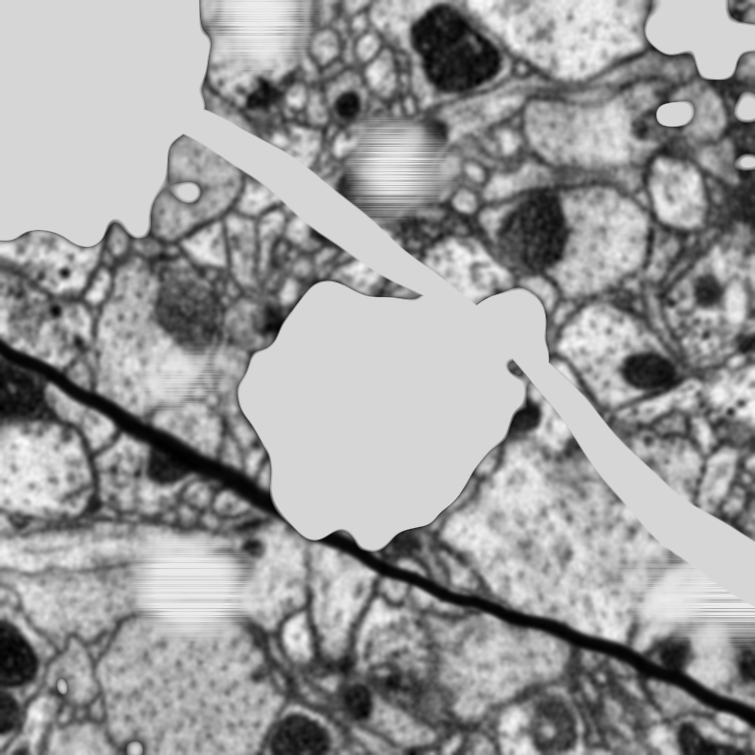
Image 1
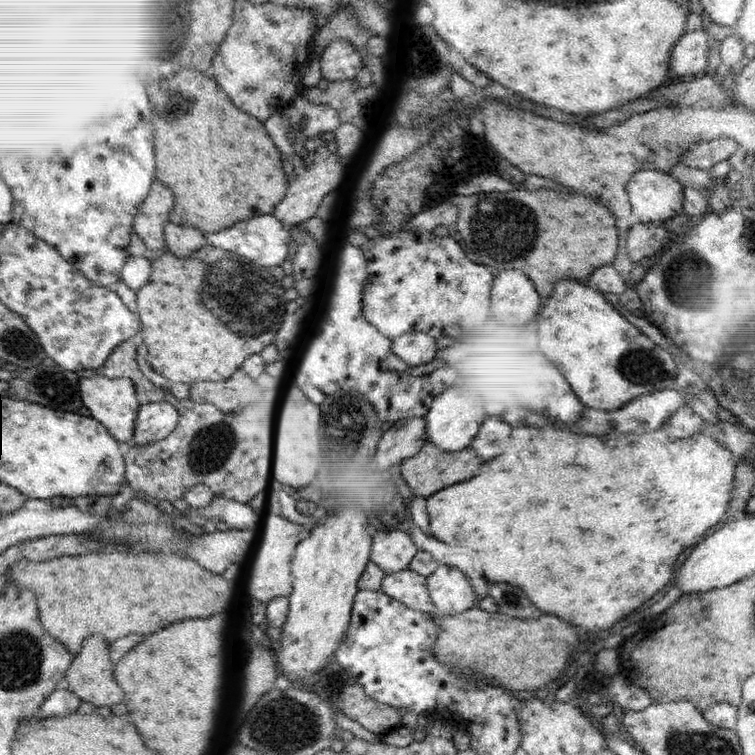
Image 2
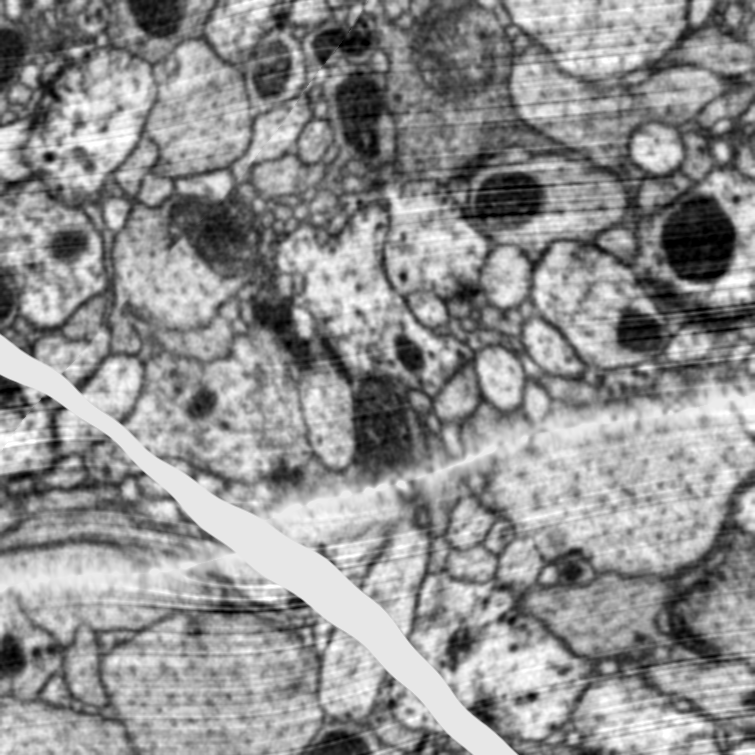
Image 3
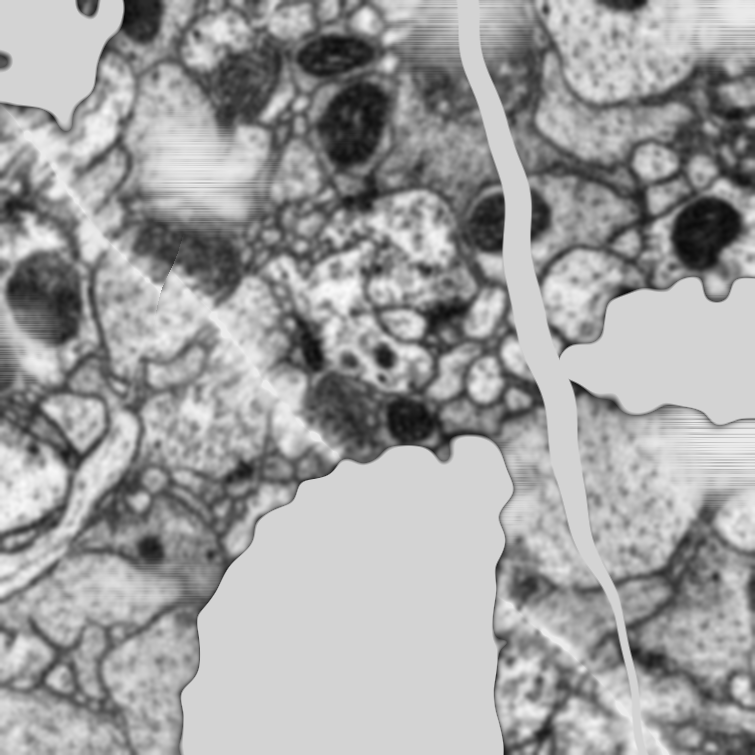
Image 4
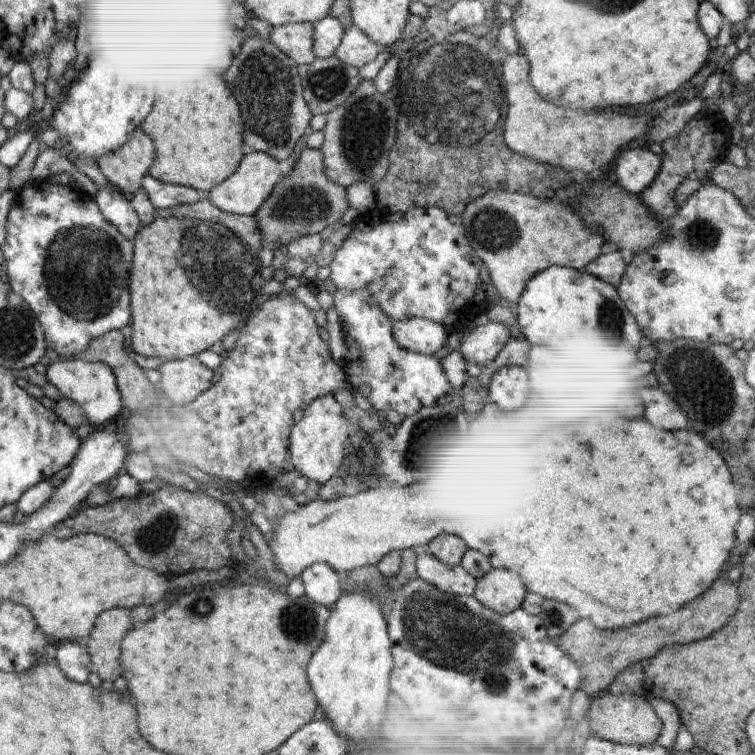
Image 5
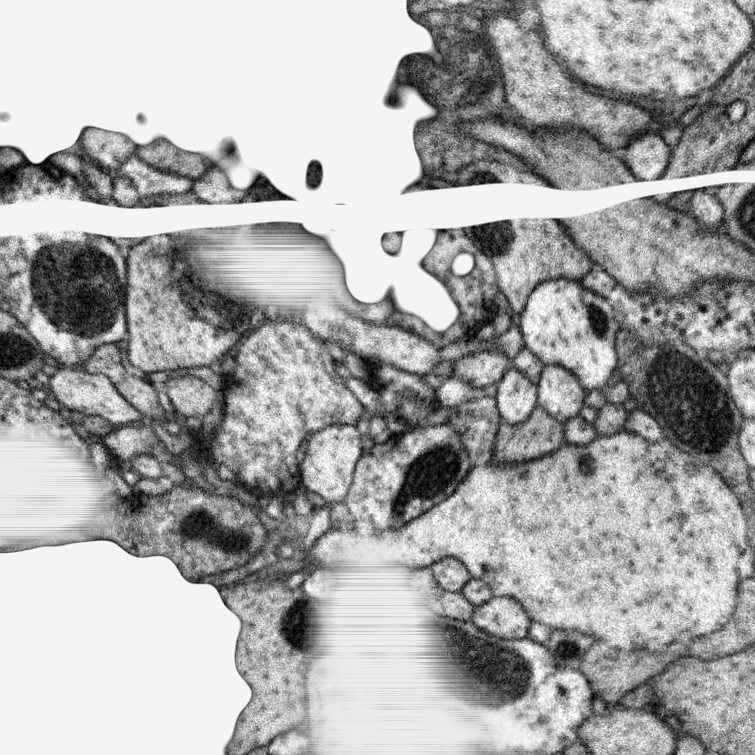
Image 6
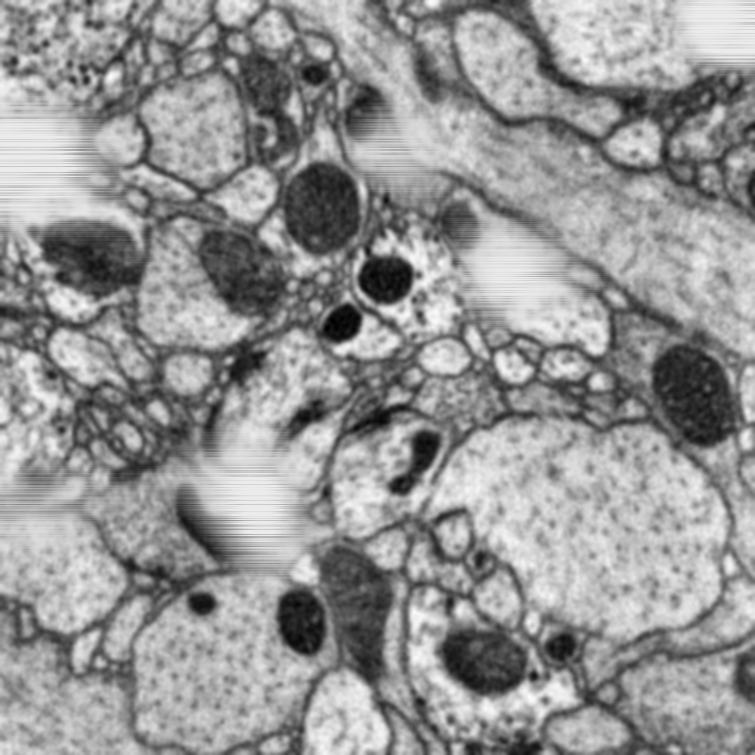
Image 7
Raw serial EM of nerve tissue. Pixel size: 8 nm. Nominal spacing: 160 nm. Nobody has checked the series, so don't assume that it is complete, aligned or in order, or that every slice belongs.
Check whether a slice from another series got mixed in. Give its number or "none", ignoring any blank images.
none

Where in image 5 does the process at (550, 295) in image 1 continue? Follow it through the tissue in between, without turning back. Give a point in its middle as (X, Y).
(481, 346)

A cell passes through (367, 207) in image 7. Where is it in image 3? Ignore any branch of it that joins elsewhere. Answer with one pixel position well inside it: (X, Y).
(318, 136)

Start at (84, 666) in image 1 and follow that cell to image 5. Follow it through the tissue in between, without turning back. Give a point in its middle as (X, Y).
(111, 627)

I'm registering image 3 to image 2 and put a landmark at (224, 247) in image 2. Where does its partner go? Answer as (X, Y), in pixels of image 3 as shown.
(193, 199)

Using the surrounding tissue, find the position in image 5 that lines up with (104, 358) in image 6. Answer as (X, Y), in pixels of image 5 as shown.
(106, 340)

